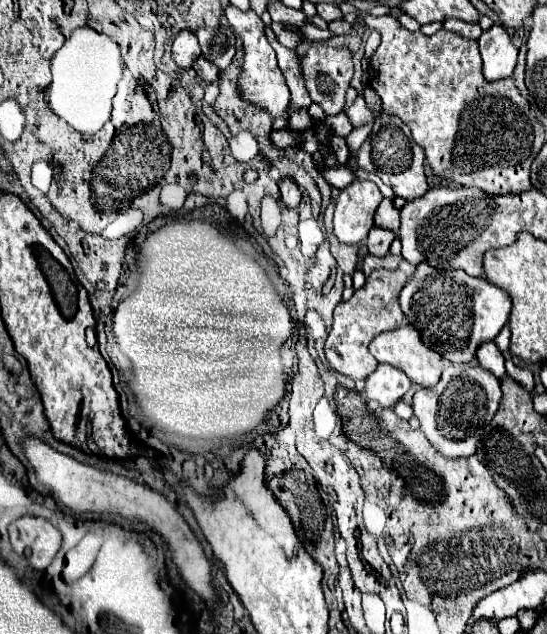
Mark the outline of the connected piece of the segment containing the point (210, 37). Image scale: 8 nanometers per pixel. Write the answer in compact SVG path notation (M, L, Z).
M201 28L195 32L203 56L223 72L235 54L235 34L231 28Z

